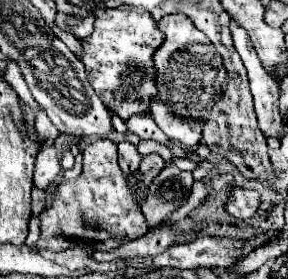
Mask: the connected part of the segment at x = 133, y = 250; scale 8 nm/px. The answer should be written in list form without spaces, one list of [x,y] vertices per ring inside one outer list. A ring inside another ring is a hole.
[[[162,226],[162,228],[156,228],[156,230],[148,232],[146,236],[140,236],[136,240],[132,240],[132,242],[122,244],[120,248],[116,248],[112,252],[96,252],[94,250],[92,258],[96,262],[112,262],[112,260],[128,260],[128,258],[146,258],[146,256],[162,254],[174,242],[176,242],[176,236],[174,236],[172,226]]]

